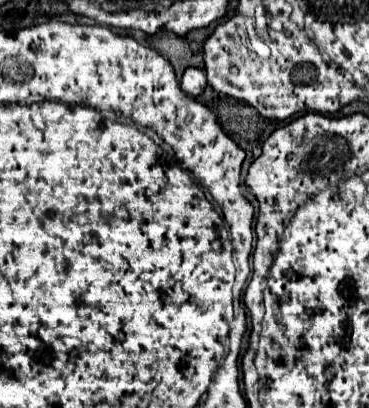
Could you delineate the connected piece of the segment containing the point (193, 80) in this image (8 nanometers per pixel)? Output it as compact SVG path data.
M188 66L182 74L182 82L180 82L180 88L190 94L190 96L198 96L206 86L206 76L200 68L194 68L194 66Z

